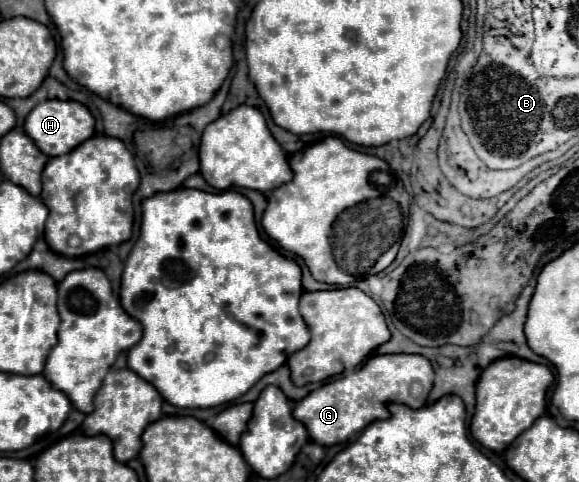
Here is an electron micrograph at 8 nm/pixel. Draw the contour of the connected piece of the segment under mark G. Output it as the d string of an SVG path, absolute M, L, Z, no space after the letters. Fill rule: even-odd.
M387 354L369 358L359 370L347 372L345 376L331 380L303 400L297 402L293 416L301 420L313 442L321 446L333 446L349 440L361 432L373 420L385 418L385 404L397 402L409 408L421 408L427 402L433 386L433 368L425 356L417 354ZM417 382L417 394L411 394L411 386Z

